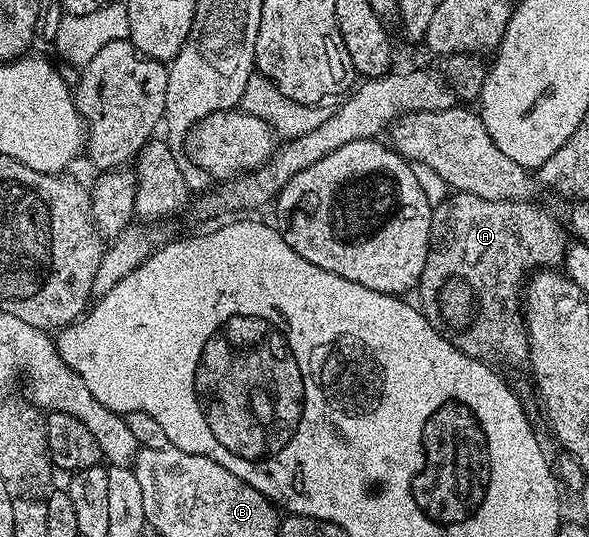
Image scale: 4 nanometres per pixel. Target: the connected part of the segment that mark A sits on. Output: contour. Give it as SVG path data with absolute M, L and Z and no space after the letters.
M451 193L431 212L431 248L419 278L418 302L424 317L441 328L443 336L461 353L484 361L526 360L529 348L521 310L523 288L532 273L558 268L564 259L563 227L535 201L485 201L473 193Z

